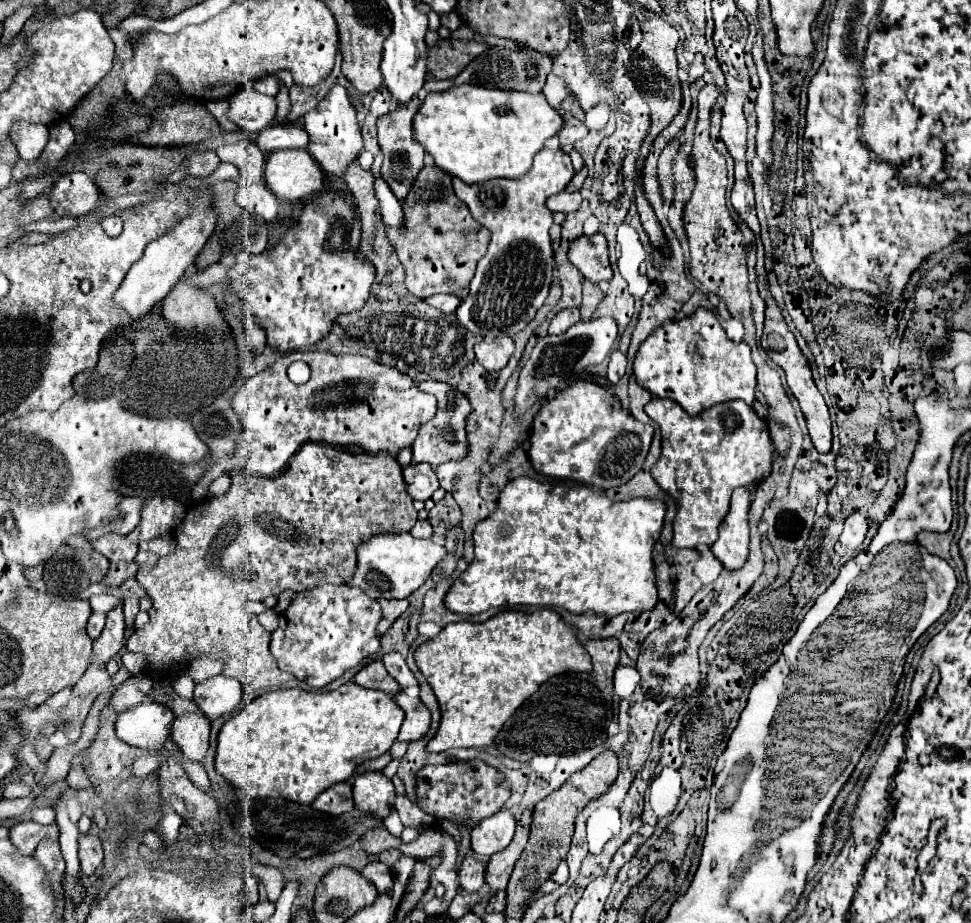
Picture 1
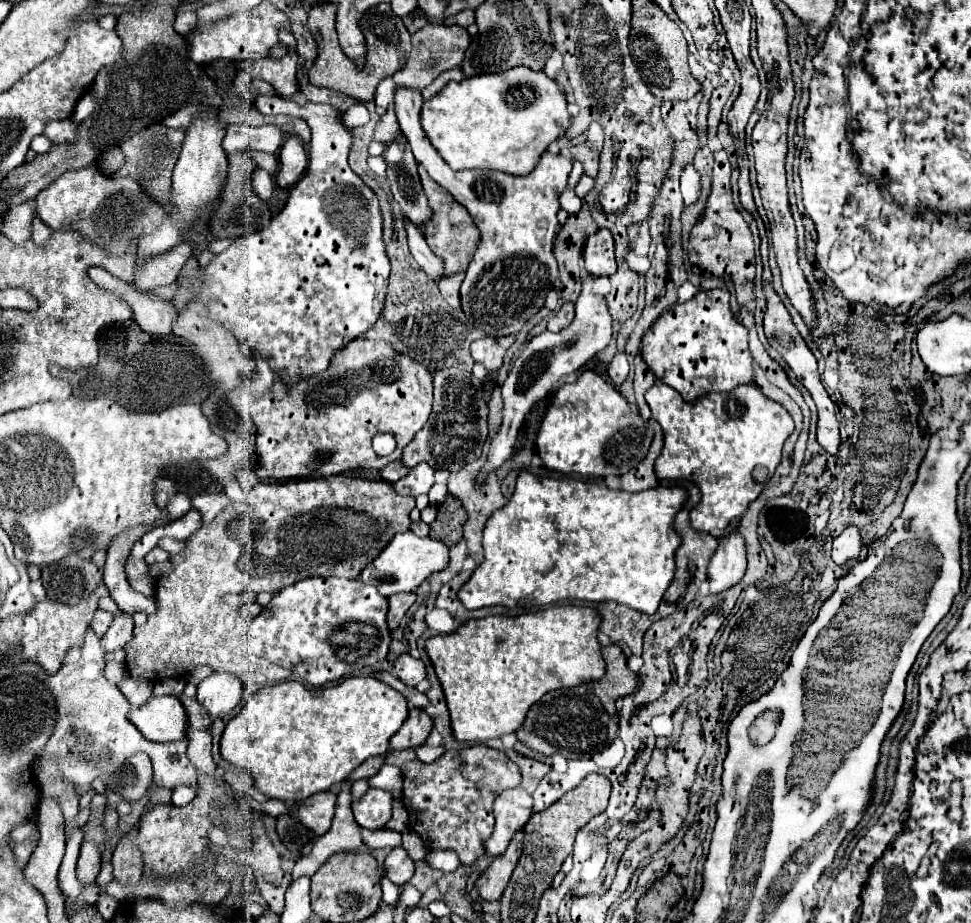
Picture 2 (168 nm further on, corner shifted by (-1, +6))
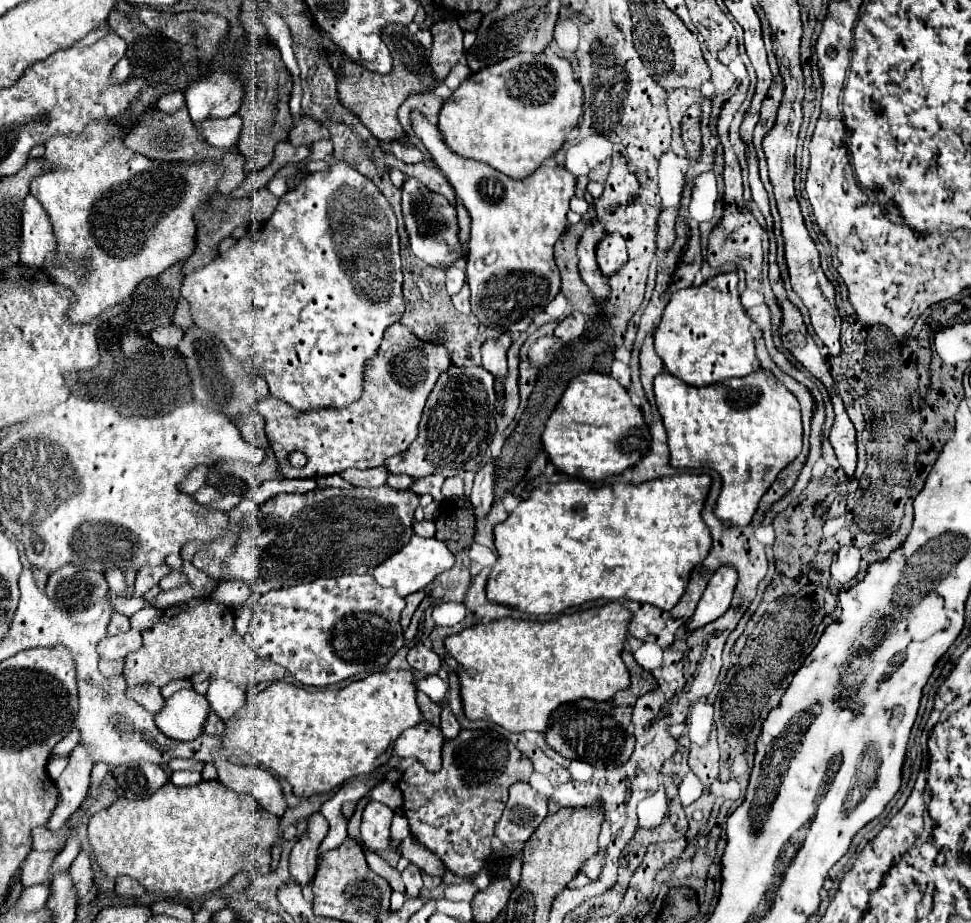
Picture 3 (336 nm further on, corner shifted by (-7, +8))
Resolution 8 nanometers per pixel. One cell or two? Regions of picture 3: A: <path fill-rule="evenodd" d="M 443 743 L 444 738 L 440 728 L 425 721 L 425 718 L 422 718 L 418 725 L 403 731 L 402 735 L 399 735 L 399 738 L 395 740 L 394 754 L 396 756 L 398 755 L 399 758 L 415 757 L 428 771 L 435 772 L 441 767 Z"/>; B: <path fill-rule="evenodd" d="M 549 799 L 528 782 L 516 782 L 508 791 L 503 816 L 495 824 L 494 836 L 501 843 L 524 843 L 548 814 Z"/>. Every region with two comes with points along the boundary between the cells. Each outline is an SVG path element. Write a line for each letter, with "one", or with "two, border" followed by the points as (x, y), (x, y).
A: one
B: one

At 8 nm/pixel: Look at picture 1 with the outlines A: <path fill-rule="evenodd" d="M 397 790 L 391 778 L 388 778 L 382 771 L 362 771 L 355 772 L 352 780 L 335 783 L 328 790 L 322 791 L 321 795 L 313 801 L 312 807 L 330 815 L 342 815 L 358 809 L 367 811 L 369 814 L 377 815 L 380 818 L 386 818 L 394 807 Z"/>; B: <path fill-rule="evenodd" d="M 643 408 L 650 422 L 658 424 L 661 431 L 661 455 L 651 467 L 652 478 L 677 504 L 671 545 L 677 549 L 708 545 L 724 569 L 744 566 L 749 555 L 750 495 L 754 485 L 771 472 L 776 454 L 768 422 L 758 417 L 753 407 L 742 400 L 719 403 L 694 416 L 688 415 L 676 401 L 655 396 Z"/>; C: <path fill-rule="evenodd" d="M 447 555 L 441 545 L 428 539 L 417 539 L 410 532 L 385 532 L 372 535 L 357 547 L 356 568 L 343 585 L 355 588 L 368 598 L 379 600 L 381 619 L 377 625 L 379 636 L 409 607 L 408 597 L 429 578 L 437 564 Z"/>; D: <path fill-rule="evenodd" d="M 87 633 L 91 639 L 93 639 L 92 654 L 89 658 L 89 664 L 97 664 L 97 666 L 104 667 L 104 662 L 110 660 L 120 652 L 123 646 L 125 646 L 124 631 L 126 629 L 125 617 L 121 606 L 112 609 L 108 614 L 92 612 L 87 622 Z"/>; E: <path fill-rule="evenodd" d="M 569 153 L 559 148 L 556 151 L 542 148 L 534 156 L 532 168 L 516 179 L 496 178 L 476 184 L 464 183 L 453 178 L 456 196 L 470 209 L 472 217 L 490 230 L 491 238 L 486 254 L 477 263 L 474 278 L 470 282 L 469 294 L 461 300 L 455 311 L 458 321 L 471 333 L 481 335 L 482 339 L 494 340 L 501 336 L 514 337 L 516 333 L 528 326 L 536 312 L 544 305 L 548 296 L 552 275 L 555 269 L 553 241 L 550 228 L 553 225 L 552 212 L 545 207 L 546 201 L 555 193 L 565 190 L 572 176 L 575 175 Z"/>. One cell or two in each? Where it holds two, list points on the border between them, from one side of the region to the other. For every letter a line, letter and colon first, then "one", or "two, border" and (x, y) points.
A: two, border (352, 780), (352, 795), (355, 807)
B: two, border (753, 486), (738, 486), (731, 493), (728, 510), (719, 523), (717, 539), (711, 546)
C: two, border (407, 598), (382, 597), (379, 600)
D: two, border (107, 614), (106, 624), (93, 640)
E: one

